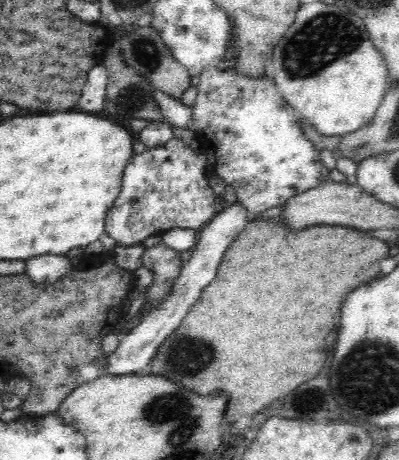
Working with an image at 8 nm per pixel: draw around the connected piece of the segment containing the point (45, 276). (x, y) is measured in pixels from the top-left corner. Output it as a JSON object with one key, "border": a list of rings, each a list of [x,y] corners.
{"border":[[[65,255],[38,256],[27,261],[24,273],[34,283],[55,283],[73,270],[72,262]]]}

